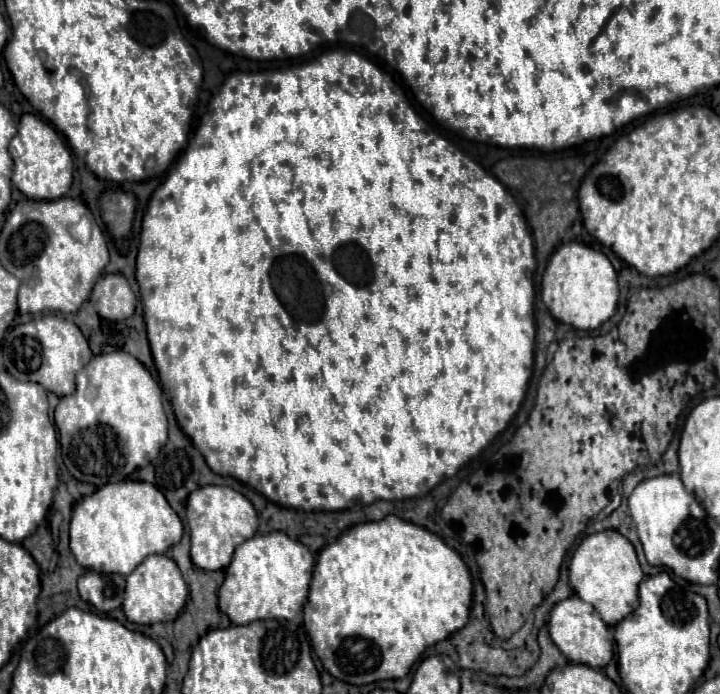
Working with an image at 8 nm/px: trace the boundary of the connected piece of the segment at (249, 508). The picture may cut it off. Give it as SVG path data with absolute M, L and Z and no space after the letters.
M205 486L187 500L187 524L191 528L191 560L201 570L223 570L239 544L257 534L257 512L253 504L227 486Z

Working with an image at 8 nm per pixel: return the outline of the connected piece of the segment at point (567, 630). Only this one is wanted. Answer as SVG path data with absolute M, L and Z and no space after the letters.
M571 596L551 610L549 618L549 634L555 646L577 664L585 664L591 668L605 668L613 658L613 632L611 628L601 620L601 616L595 612L595 608L587 602L583 602L579 596Z

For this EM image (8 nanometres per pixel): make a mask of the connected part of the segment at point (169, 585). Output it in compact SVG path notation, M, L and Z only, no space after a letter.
M165 554L147 556L129 576L123 600L123 612L129 622L135 624L155 624L155 622L173 622L181 608L185 606L189 596L189 588L179 572L177 564Z

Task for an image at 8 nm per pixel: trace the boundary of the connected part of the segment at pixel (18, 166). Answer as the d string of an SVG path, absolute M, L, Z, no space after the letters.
M23 114L19 122L19 132L11 140L9 148L15 160L13 186L17 186L27 198L57 200L69 192L73 182L73 160L67 146L49 124L45 124L33 114Z

